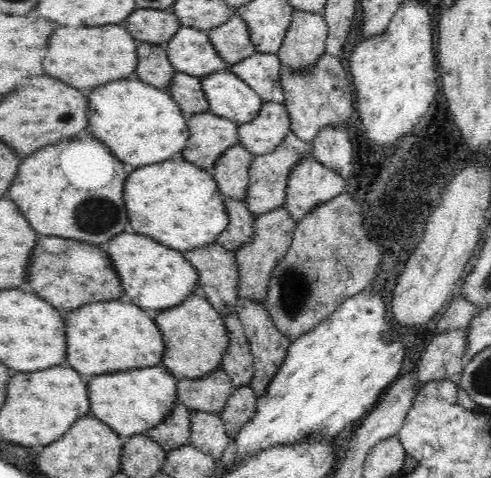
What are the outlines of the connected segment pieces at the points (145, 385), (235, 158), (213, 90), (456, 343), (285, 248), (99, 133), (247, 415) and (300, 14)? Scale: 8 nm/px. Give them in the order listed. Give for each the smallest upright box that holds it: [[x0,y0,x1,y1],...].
[[86,363,179,442],[210,145,254,199],[200,70,263,123],[413,326,468,390],[234,206,294,304],[85,74,190,169],[221,385,257,436],[277,9,328,72]]

